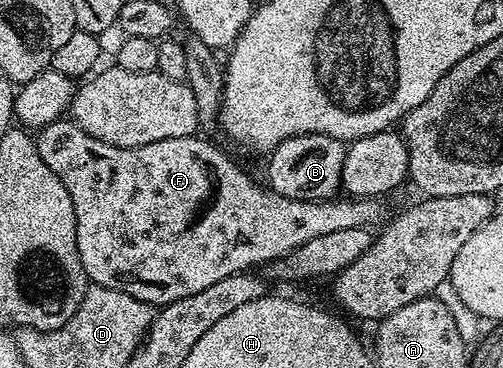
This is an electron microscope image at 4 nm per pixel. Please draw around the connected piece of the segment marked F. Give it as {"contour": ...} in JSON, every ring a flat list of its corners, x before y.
{"contour":[[71,120,51,122,39,127,38,133,35,135,38,156,42,156,42,160,46,160,50,172,54,172,54,176,58,176,58,180,62,180,62,184,66,184,66,192,70,192,70,200,74,204,74,216,76,217,78,256,82,256,82,268,86,268,86,276,91,285,126,292,130,296,134,296,134,300,148,302,153,308,169,306,174,300,182,300,182,296,194,296,194,292,203,292,204,289,210,288,210,284,218,284,218,280,226,280,226,276,243,274,256,268,252,266,267,267,268,263,275,258,285,258,294,248,306,244,306,240,314,240,314,236,326,236,330,232,339,232,341,228,358,228,359,226,376,228,389,221,390,213,388,214,388,210,383,206,380,198,355,199,351,196,340,196,335,200,303,202,275,194,263,185,260,187,238,163,231,162,214,143,207,142,206,139,200,137,204,136,171,138,170,140,158,140,154,144,142,144,138,148,122,148,114,144,106,144,102,140,82,132,82,128]]}

